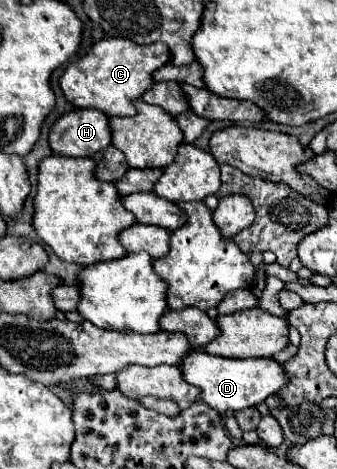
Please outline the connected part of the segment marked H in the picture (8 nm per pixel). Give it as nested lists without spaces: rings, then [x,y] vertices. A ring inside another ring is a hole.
[[[74,109],[60,115],[48,135],[50,149],[64,157],[92,157],[110,141],[108,117],[98,109]]]

